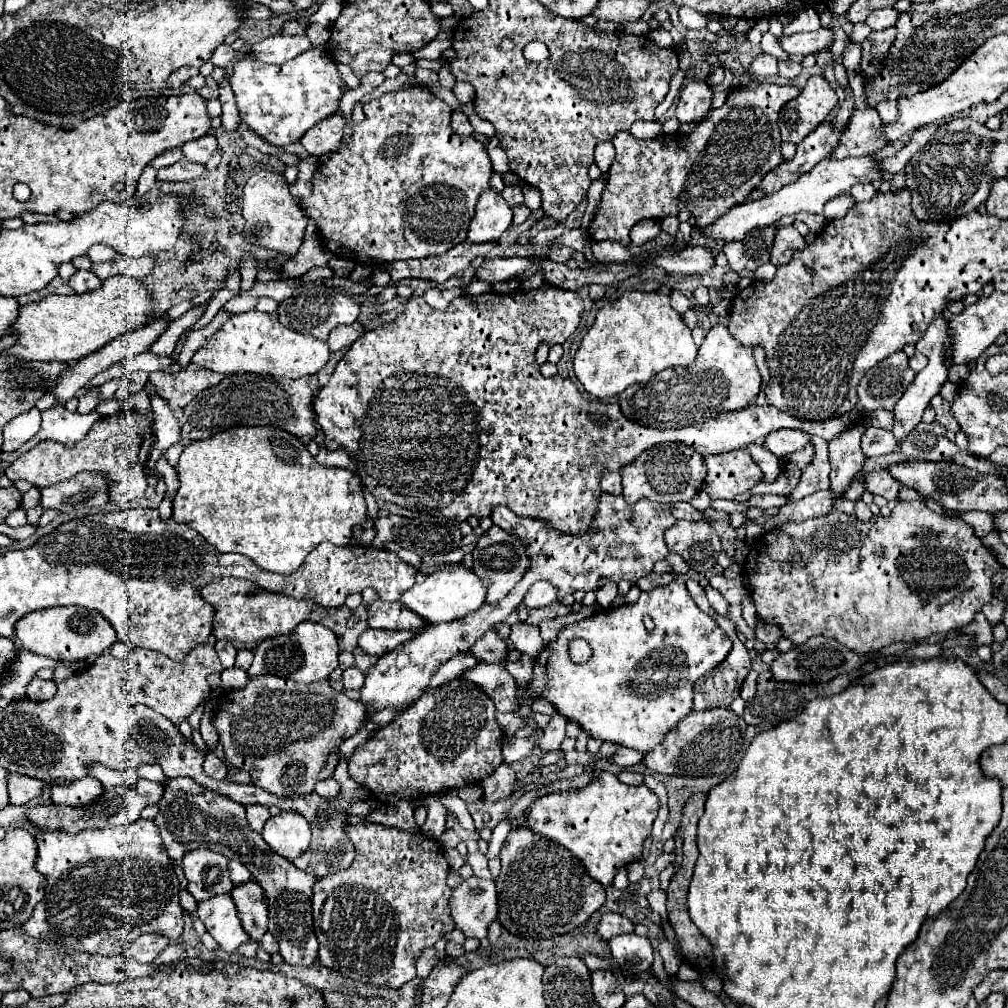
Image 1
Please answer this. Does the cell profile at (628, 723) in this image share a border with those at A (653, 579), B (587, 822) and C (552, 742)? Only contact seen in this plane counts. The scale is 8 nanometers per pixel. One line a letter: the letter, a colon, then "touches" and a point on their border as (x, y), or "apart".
A: touches (659, 584)
B: apart
C: touches (561, 714)

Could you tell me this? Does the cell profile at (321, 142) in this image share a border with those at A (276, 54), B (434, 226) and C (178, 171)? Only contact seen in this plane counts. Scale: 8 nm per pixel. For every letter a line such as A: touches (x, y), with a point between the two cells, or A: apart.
A: apart
B: touches (331, 152)
C: apart

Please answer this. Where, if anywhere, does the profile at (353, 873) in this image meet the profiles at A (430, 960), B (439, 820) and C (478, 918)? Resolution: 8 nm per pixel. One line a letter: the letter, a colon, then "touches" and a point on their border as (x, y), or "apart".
A: touches (421, 953)
B: touches (427, 835)
C: touches (449, 910)

